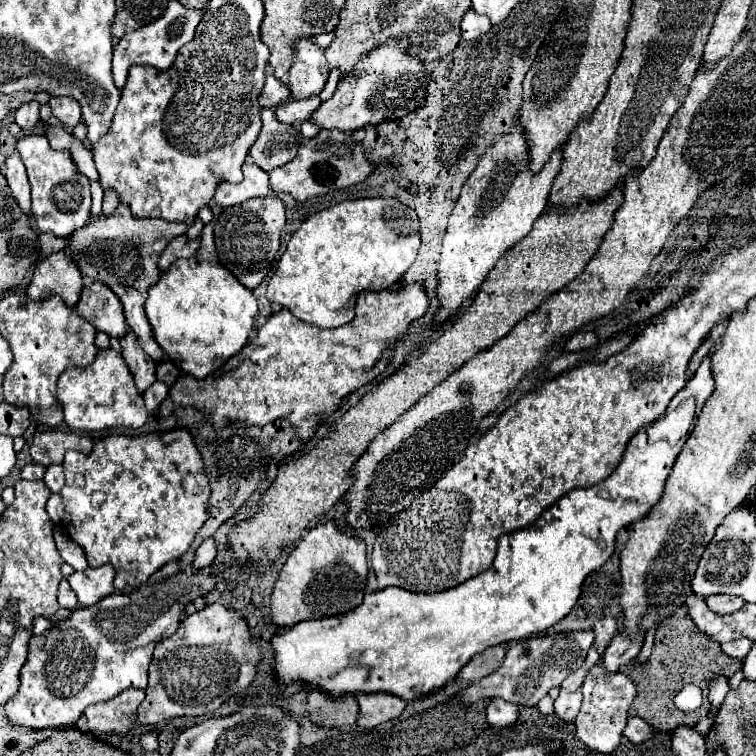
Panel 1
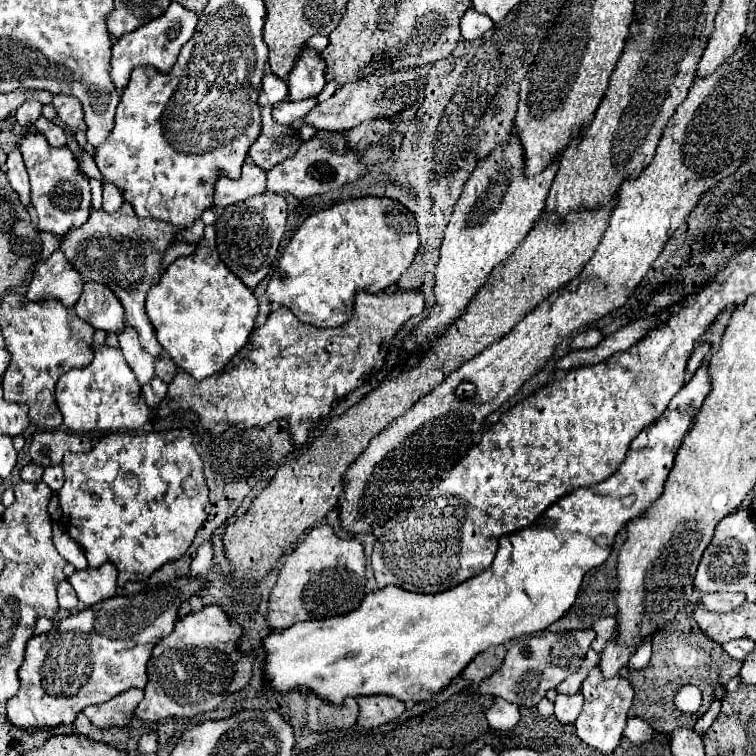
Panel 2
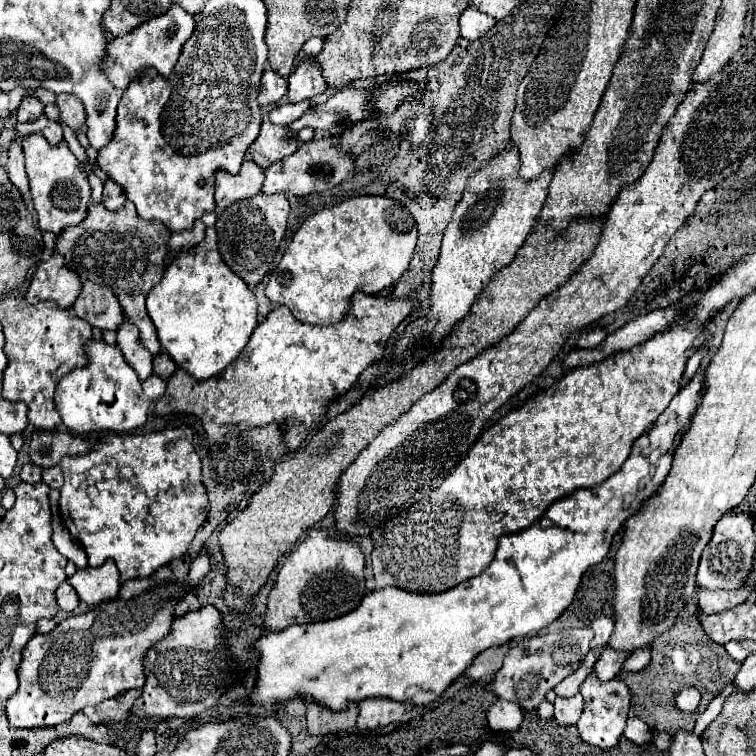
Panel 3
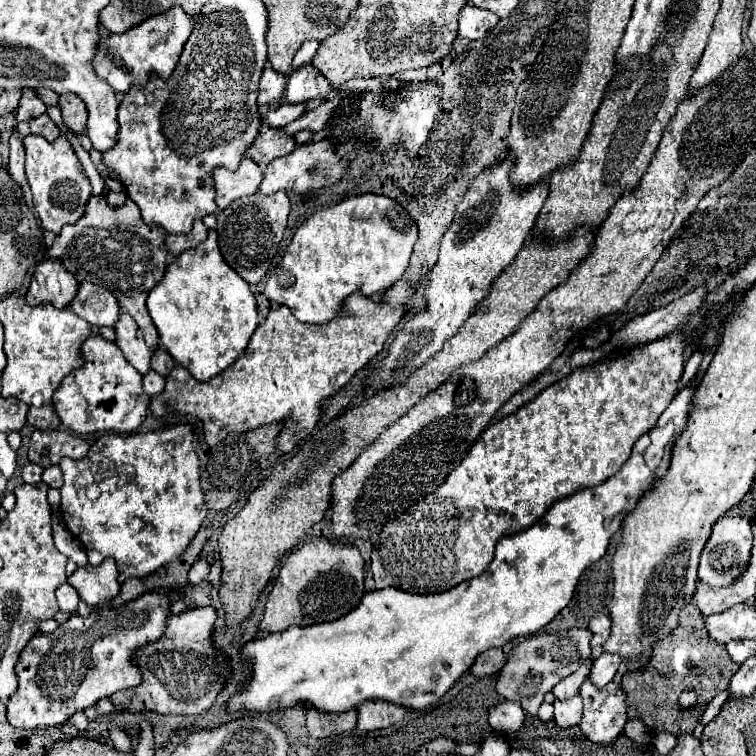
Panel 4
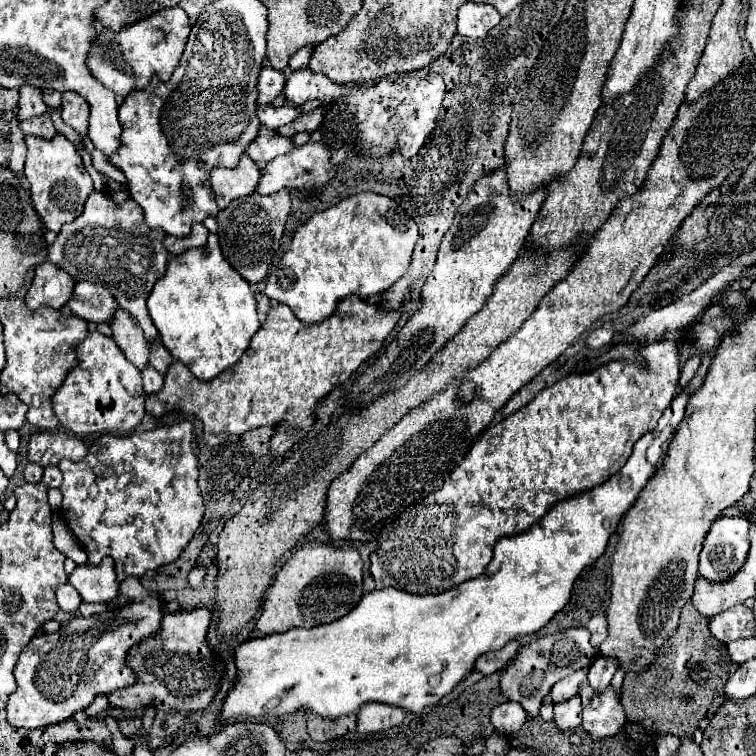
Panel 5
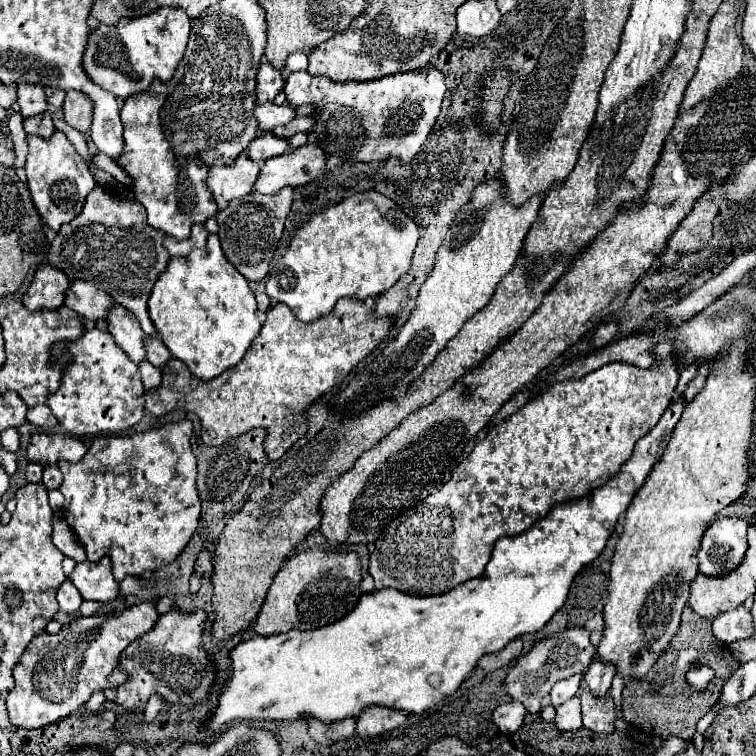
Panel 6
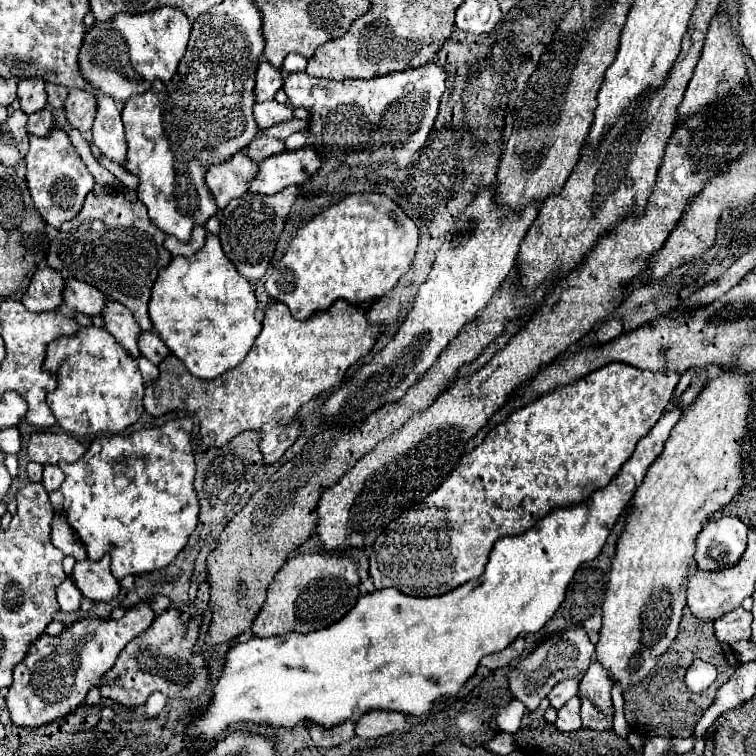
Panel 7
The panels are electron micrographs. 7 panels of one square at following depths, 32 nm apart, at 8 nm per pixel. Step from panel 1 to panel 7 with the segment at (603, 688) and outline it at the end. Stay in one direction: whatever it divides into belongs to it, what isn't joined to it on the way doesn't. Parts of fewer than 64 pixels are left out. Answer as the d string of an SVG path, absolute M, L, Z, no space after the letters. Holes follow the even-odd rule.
M582 700L582 724L590 730L612 730L612 718L606 718L602 712L596 712L592 702Z

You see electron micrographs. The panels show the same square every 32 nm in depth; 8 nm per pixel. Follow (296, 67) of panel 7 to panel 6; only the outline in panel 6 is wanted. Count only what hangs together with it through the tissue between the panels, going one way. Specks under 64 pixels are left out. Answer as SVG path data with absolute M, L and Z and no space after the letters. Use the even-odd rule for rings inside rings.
M296 52L296 54L290 54L288 60L286 60L286 70L288 72L298 72L298 70L306 70L308 66L308 56L304 56L304 52Z

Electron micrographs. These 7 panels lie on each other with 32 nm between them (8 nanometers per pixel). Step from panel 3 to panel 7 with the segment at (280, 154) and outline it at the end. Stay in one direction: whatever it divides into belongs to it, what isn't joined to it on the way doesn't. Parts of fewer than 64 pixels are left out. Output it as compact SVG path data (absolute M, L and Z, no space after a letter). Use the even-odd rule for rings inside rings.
M254 138L248 148L246 148L246 156L250 156L254 162L260 162L272 154L280 154L284 152L284 142L282 140L260 140Z

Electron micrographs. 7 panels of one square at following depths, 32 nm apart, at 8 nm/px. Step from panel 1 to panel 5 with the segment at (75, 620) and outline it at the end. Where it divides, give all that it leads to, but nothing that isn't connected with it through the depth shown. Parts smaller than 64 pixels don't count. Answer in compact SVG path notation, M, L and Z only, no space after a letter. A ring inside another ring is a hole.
M144 598L120 610L104 610L90 618L76 616L56 634L36 634L20 654L14 668L16 690L8 696L8 722L16 728L44 728L72 718L96 694L108 694L134 684L132 670L124 664L126 652L138 640L158 632L162 598Z

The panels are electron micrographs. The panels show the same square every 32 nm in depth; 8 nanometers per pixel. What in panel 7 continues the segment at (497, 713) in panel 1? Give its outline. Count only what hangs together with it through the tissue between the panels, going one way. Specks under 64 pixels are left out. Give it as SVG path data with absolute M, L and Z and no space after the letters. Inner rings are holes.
M512 700L508 706L500 708L496 714L496 722L498 722L500 730L516 734L520 728L520 720L522 720L524 712L526 712L526 706L520 700Z

